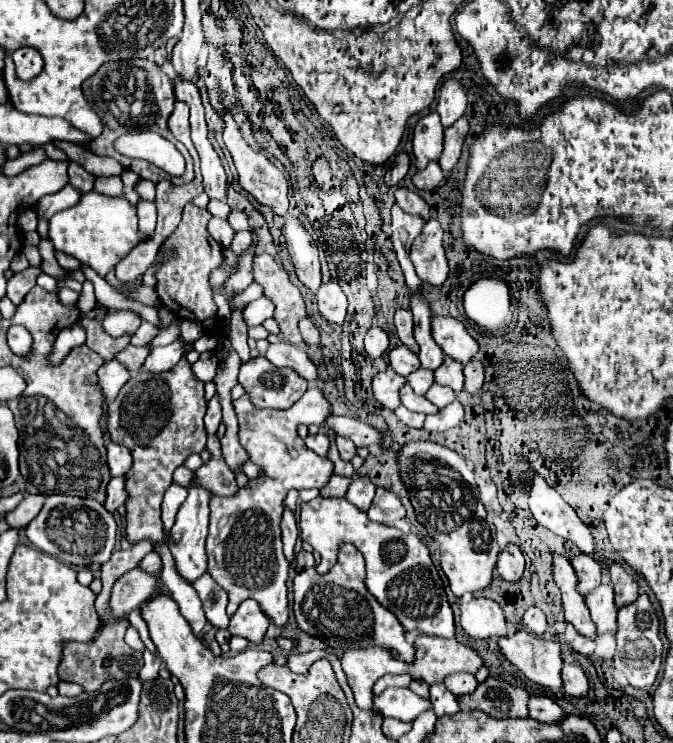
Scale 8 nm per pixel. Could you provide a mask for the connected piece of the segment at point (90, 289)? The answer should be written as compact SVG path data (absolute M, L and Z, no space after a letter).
M90 280L83 283L83 289L80 297L76 303L82 315L86 315L92 308L94 308L97 300L94 293L94 286Z

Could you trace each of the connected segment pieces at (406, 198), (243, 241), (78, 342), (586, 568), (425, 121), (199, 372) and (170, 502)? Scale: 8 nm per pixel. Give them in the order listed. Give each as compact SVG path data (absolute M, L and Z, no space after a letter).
M398 188L396 190L396 204L404 210L404 212L408 212L408 214L418 214L418 216L422 216L422 220L430 220L430 206L416 194L416 192L412 192L412 190L408 190L408 188Z
M234 232L234 238L232 238L230 248L232 248L234 254L240 256L244 250L248 250L250 242L252 242L252 234L250 232Z
M74 324L72 328L62 330L54 342L54 356L50 356L50 362L58 364L62 360L62 356L66 356L66 352L70 352L70 348L82 346L84 342L86 342L86 330L82 324Z
M578 554L570 562L572 562L572 568L574 568L576 576L578 576L576 590L580 594L586 594L586 592L590 592L590 588L596 588L600 584L602 568L600 568L600 564L596 560L592 560L586 554Z
M436 112L426 114L418 120L412 136L412 154L416 158L416 168L426 168L428 162L438 160L442 154L442 134L444 128L440 124L440 116Z
M201 357L192 365L192 370L197 379L201 380L204 384L213 381L216 375L217 364L210 359L202 360Z
M172 484L168 490L166 490L166 496L164 496L164 502L162 502L162 524L166 528L166 536L170 536L170 528L174 524L174 518L176 518L176 512L178 508L182 506L182 502L186 500L186 490L178 484Z

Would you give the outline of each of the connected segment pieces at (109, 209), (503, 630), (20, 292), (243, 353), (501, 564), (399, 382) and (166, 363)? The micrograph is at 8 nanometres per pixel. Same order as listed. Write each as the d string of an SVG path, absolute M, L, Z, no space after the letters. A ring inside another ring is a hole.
M98 192L82 194L82 200L68 210L56 212L50 220L50 240L56 250L70 254L96 270L100 276L106 276L124 260L132 248L148 240L146 234L138 230L136 206L132 206L124 196L104 196Z
M464 598L460 600L460 626L470 638L502 638L508 634L502 608L488 598Z
M28 266L26 270L14 274L10 280L8 280L8 298L14 302L14 304L20 304L24 300L24 296L30 292L30 288L34 286L36 282L36 276L40 274L40 268L34 268L34 266Z
M232 310L232 324L230 324L230 342L234 350L238 352L240 360L250 360L250 348L248 348L248 326L242 316L242 310Z
M508 544L500 552L496 570L502 576L502 580L506 580L506 582L512 582L512 584L520 582L520 578L524 574L524 556L522 556L520 548L514 546L514 544Z
M390 366L384 370L384 372L378 372L374 376L374 382L372 382L372 388L374 388L374 398L390 408L390 410L396 410L400 406L400 398L398 398L398 392L400 388L406 384L406 378L396 374Z
M174 342L170 346L158 346L158 348L152 348L152 354L146 358L146 364L142 370L148 370L148 372L166 372L170 370L172 366L176 366L180 362L180 358L192 350L192 344L188 342Z

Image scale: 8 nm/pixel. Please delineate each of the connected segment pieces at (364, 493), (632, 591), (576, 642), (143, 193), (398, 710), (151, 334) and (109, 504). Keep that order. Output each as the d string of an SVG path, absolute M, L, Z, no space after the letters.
M354 476L352 484L348 486L346 500L360 506L362 510L368 510L372 504L372 498L374 498L374 490L376 490L376 486L372 484L372 480L368 476Z
M616 562L610 564L610 576L612 576L612 588L614 588L614 600L616 606L628 606L638 598L638 584L634 582L634 578Z
M566 628L566 634L564 634L564 640L566 640L566 646L572 650L572 652L578 652L582 656L590 656L594 654L596 650L596 644L594 640L586 640L584 636L578 636L578 632L574 632L574 628Z
M140 180L134 190L136 190L136 192L140 194L140 198L144 198L144 200L154 200L154 196L156 196L156 184L150 182L150 180Z
M386 688L380 696L372 696L372 704L378 714L402 722L412 722L426 708L432 708L428 700L416 696L410 688Z
M142 322L140 330L136 332L136 336L130 340L134 346L150 346L152 338L156 338L160 330L154 326L154 324L148 324L148 322Z
M118 476L118 478L112 478L110 484L108 484L108 496L106 496L106 502L104 502L104 508L108 512L116 512L126 500L128 500L128 490L126 490L126 476Z

